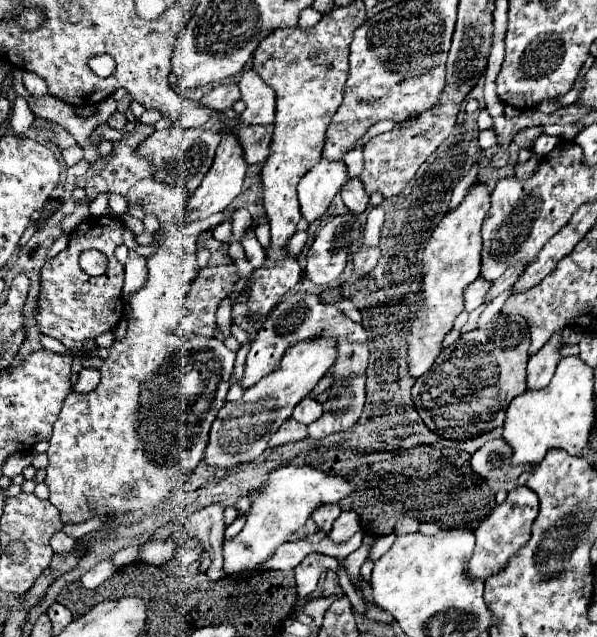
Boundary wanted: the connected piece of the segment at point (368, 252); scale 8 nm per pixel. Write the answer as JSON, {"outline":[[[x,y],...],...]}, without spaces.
{"outline":[[[359,247],[357,253],[353,255],[355,271],[357,271],[359,275],[369,273],[369,271],[377,265],[379,257],[381,257],[381,249],[379,249],[379,247]]]}

